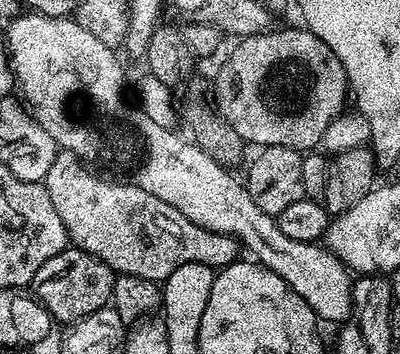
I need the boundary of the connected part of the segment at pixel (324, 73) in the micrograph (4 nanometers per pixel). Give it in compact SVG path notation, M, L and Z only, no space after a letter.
M270 28L237 44L218 70L212 98L222 105L223 115L234 114L232 124L243 142L254 148L283 146L299 152L317 147L324 128L342 108L344 75L332 48L305 28Z

